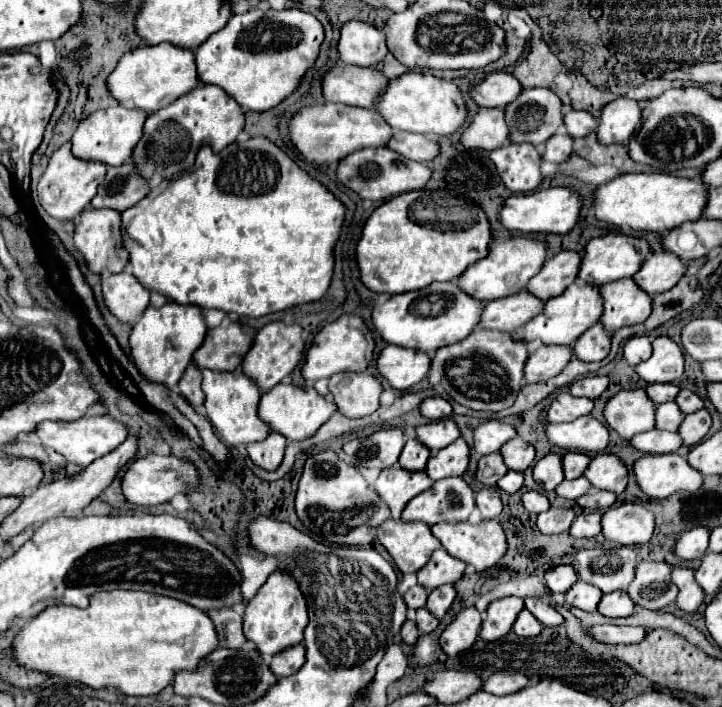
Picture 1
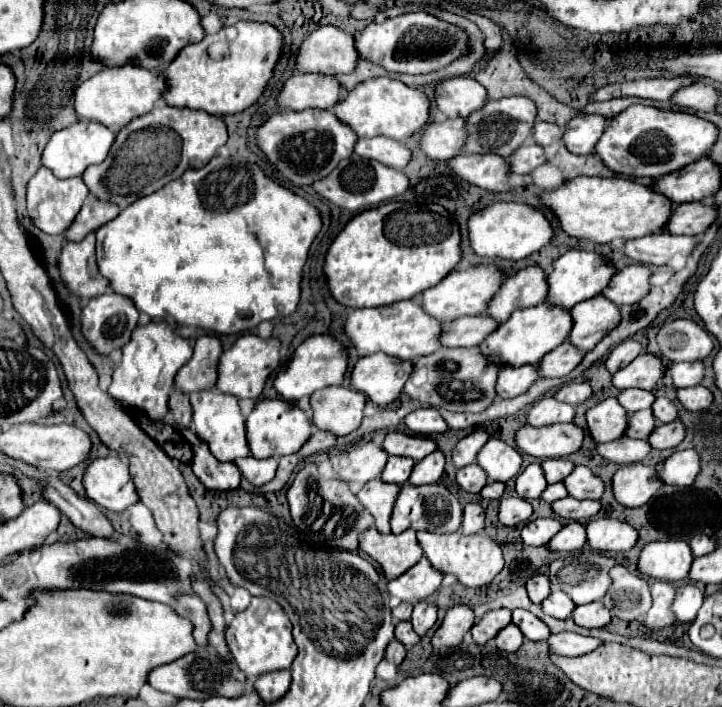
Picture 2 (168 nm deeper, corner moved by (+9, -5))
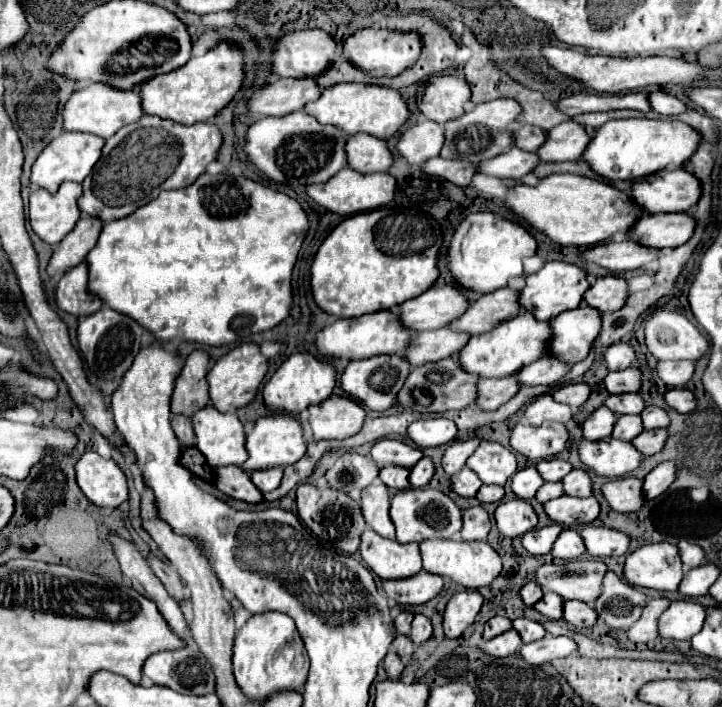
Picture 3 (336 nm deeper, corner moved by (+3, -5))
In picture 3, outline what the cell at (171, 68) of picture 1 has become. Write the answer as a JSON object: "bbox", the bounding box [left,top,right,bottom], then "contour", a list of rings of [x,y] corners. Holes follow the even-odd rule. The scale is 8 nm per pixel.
{"bbox":[62,84,142,138],"contour":[[[86,84],[84,88],[76,90],[62,110],[64,130],[66,132],[88,132],[100,138],[110,138],[122,126],[138,122],[142,118],[142,106],[138,102],[138,90],[132,92],[118,92],[106,84]]]}

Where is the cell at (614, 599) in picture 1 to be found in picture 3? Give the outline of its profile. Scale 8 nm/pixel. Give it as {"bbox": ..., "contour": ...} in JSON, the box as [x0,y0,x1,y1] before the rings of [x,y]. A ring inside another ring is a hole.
{"bbox":[562,600,598,630],"contour":[[[570,600],[570,602],[564,602],[564,614],[562,614],[562,618],[570,626],[582,630],[582,628],[594,626],[598,614],[594,614],[594,608],[590,604],[580,602],[580,600]]]}

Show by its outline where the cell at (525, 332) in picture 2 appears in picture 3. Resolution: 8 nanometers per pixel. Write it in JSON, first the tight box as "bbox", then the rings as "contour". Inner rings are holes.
{"bbox":[456,312,550,378],"contour":[[[520,312],[516,318],[502,322],[494,330],[472,336],[456,354],[456,360],[464,372],[476,374],[478,378],[506,378],[522,370],[522,366],[542,358],[546,352],[546,338],[550,338],[548,322],[534,322],[530,314]]]}

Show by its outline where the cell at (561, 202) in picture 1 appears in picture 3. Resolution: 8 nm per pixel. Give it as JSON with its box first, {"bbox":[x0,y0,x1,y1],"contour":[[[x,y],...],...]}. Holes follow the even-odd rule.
{"bbox":[446,212,536,294],"contour":[[[492,212],[468,214],[454,230],[452,242],[446,250],[446,268],[462,290],[490,294],[508,286],[508,280],[522,276],[522,260],[534,256],[536,240],[518,222],[494,218]]]}

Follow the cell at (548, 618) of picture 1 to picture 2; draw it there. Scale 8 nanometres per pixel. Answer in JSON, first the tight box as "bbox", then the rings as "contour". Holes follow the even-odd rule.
{"bbox":[512,608,550,640],"contour":[[[516,608],[516,610],[512,610],[512,622],[516,624],[516,626],[520,626],[520,630],[524,632],[524,636],[528,638],[528,640],[548,640],[550,638],[550,630],[548,630],[548,626],[540,620],[540,618],[536,618],[532,612],[528,612],[526,608]]]}

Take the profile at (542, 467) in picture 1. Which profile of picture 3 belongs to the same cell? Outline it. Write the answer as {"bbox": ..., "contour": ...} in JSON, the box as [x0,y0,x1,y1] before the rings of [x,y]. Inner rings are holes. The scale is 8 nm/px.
{"bbox":[512,466,544,500],"contour":[[[534,466],[524,468],[524,470],[520,470],[512,476],[512,492],[522,500],[534,498],[534,494],[538,492],[538,488],[542,484],[544,484],[544,480],[542,480],[542,476],[538,474],[538,470]]]}

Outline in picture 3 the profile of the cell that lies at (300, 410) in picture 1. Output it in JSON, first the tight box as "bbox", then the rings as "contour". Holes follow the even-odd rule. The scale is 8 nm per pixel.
{"bbox":[244,414,306,472],"contour":[[[270,414],[256,422],[254,430],[246,438],[246,450],[248,460],[244,462],[244,472],[264,470],[264,468],[276,468],[276,466],[288,466],[298,462],[306,454],[306,442],[302,438],[302,426],[296,418],[290,418],[288,414]]]}

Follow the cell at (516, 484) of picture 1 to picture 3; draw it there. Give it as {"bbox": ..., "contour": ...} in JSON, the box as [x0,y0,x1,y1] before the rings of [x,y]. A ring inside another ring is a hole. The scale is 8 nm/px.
{"bbox":[476,486,504,504],"contour":[[[482,486],[476,494],[476,498],[486,504],[486,502],[500,502],[504,496],[504,488],[502,486]]]}

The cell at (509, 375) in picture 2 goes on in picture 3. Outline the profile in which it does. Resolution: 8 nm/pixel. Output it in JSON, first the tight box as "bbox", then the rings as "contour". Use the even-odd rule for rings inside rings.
{"bbox":[476,376,520,410],"contour":[[[514,376],[510,378],[490,378],[490,380],[480,380],[476,384],[478,392],[476,392],[476,406],[480,410],[496,410],[498,406],[502,406],[504,402],[508,402],[516,390],[520,388],[518,382],[514,382]]]}

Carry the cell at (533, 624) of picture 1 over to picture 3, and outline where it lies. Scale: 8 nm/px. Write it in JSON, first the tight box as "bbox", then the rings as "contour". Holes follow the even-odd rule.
{"bbox":[480,630,522,658],"contour":[[[508,630],[488,642],[484,642],[480,646],[480,650],[488,656],[494,656],[494,658],[504,658],[504,656],[510,656],[510,654],[516,654],[522,646],[522,640],[520,640],[520,634],[516,634],[516,630]]]}

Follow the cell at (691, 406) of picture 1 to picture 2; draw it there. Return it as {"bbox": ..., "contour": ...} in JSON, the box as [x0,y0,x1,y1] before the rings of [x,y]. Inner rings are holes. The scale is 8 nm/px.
{"bbox":[652,396,678,424],"contour":[[[660,396],[656,398],[652,410],[656,412],[656,422],[658,424],[668,424],[668,422],[674,422],[678,418],[678,408],[672,400],[668,400],[666,396]]]}

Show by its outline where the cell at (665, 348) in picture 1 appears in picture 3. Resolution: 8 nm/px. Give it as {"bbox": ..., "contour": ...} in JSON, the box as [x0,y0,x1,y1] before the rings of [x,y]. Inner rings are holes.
{"bbox":[604,366,642,394],"contour":[[[630,366],[626,370],[610,372],[604,378],[604,388],[608,394],[624,394],[624,392],[638,392],[640,390],[642,372],[636,366]]]}

